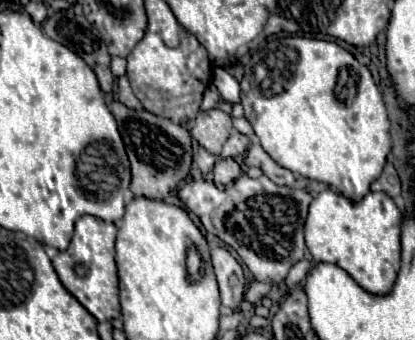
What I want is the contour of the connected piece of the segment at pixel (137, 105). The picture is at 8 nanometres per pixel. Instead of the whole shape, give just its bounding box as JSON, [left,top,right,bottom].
[117,76,143,110]

